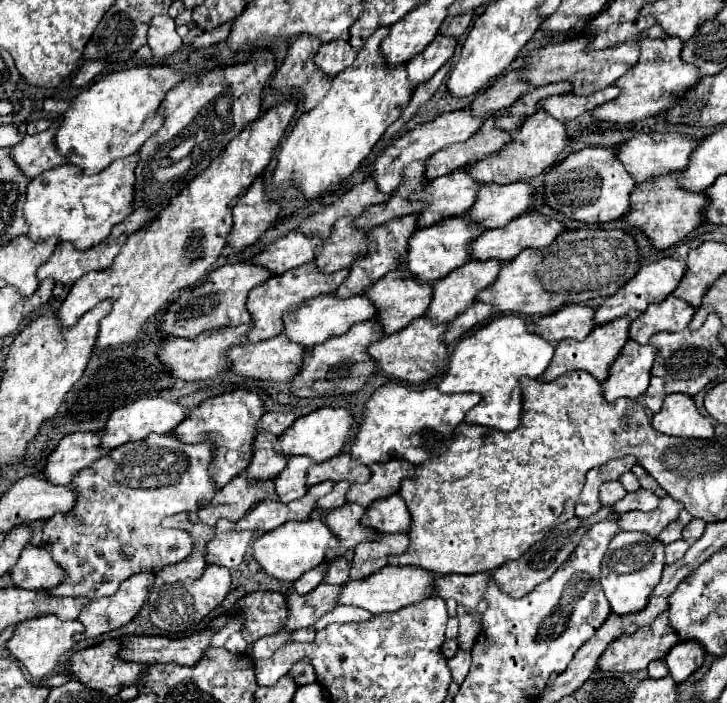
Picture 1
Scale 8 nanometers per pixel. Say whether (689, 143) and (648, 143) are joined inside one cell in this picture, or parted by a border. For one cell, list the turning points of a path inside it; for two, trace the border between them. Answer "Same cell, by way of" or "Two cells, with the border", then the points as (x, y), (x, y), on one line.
Same cell, by way of (649, 145)

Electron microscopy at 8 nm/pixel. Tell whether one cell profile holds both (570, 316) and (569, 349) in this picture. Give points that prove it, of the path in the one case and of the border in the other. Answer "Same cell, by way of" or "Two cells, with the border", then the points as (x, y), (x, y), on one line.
Two cells, with the border (555, 345), (567, 339), (582, 341), (592, 332), (595, 325)

